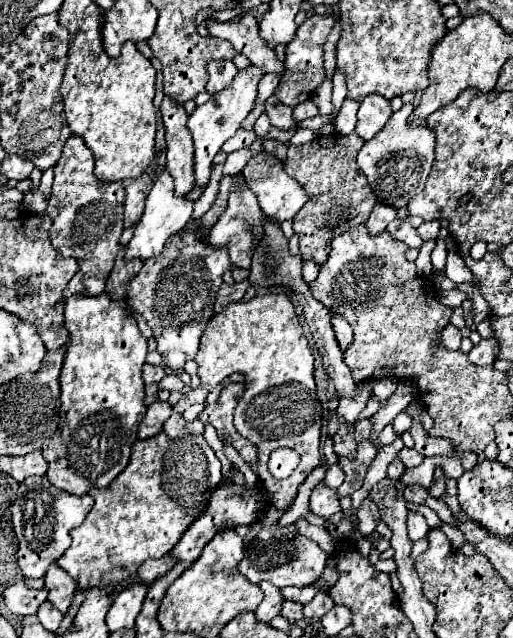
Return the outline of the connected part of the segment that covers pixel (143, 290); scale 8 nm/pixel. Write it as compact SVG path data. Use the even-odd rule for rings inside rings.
M222 177L220 193L212 209L200 221L192 221L188 223L188 227L184 227L184 231L172 235L164 251L154 259L146 259L142 271L128 283L128 305L148 321L158 341L158 353L162 355L162 363L174 371L180 371L186 361L192 361L196 357L198 339L206 323L214 315L214 301L222 285L222 275L232 269L234 281L244 281L248 277L246 269L230 265L226 249L212 249L210 245L198 241L196 223L202 223L204 229L210 229L218 221L218 217L226 209L230 187L232 177Z

